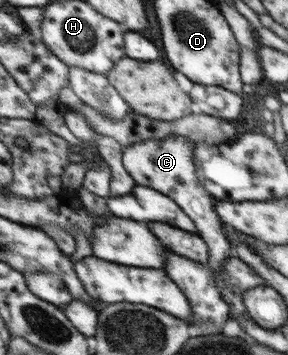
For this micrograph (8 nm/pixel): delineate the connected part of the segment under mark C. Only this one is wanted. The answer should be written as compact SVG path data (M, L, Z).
M172 136L172 138L154 140L154 142L146 140L146 142L134 143L123 149L123 167L136 184L153 188L168 196L195 222L197 234L209 248L209 260L206 265L216 274L221 273L225 262L234 253L233 248L230 248L230 242L220 232L220 220L215 211L216 200L198 182L193 161L195 146L196 144L192 144L188 138L182 138L182 136Z

